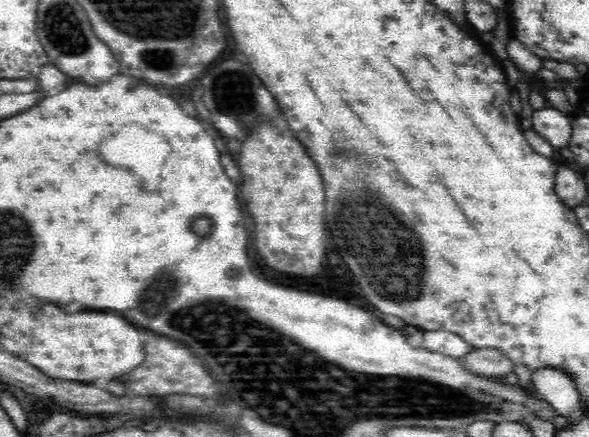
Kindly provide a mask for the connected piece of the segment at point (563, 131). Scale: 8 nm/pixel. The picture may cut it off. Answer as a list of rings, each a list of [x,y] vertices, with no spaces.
[[[544,107],[533,112],[533,127],[554,148],[564,151],[571,138],[571,119],[554,108]]]

